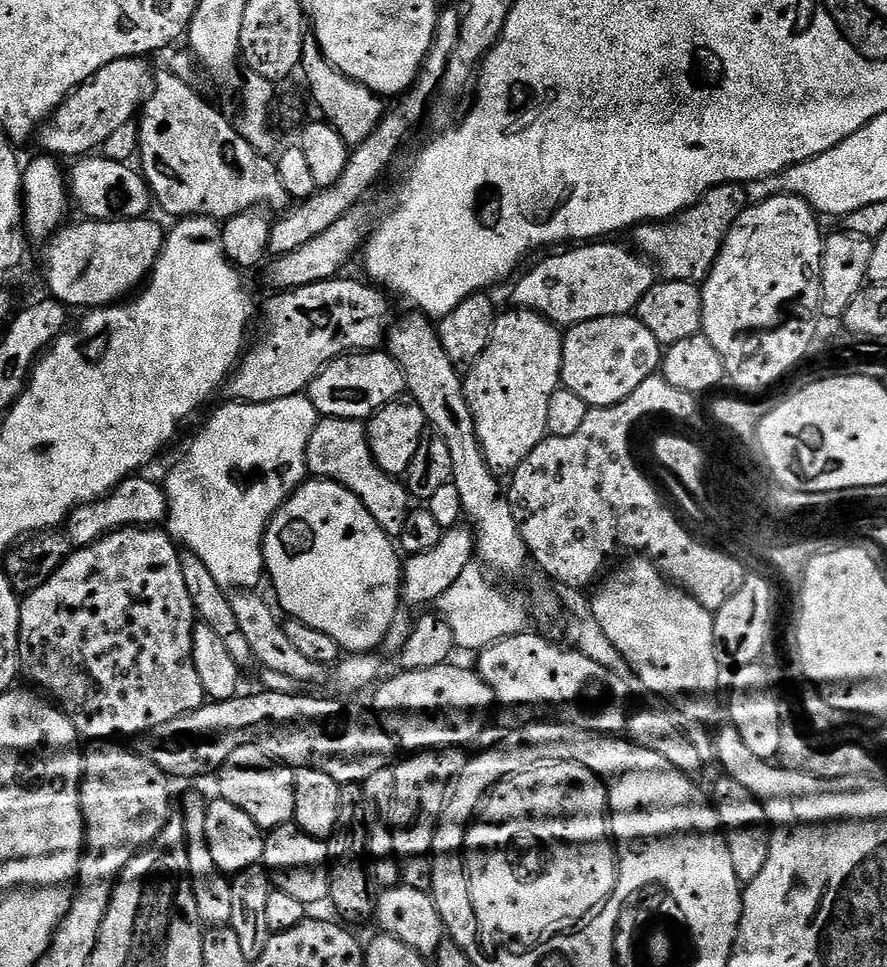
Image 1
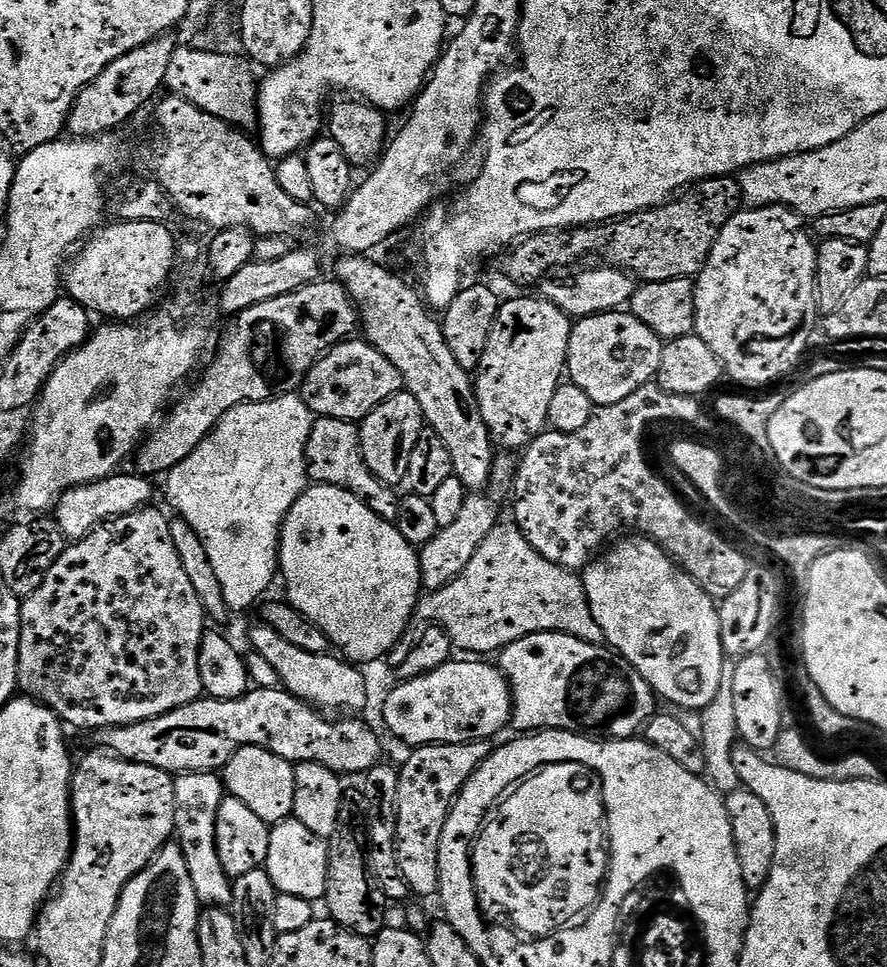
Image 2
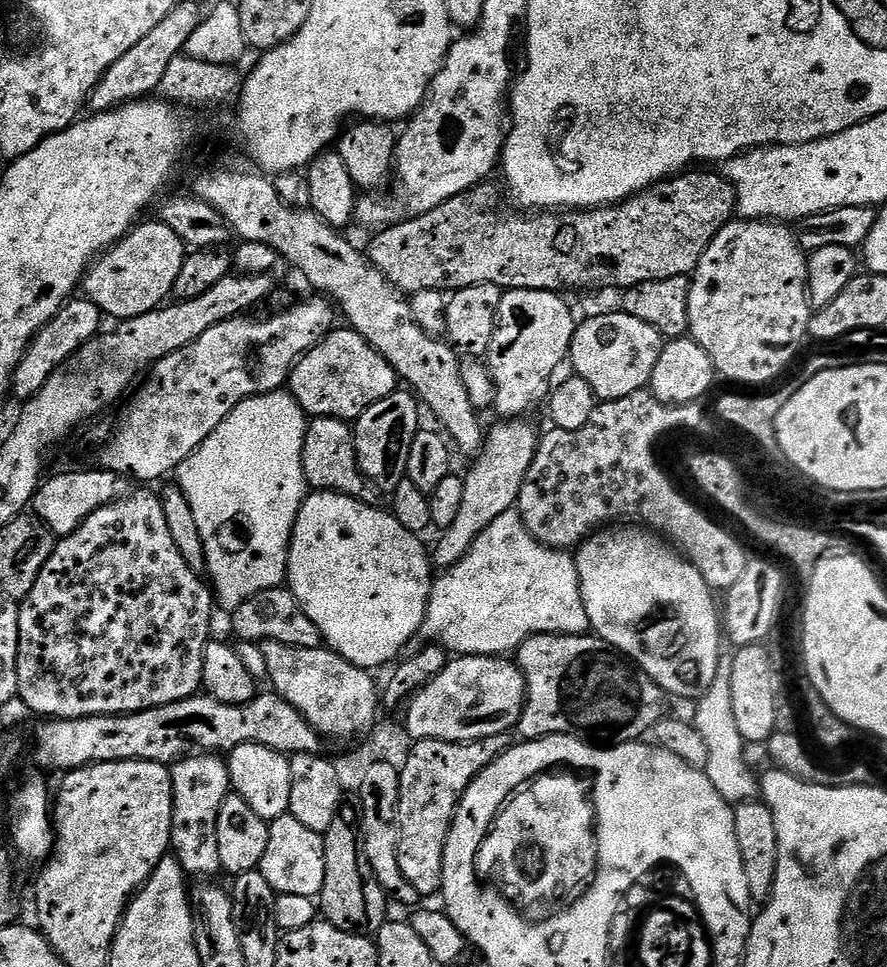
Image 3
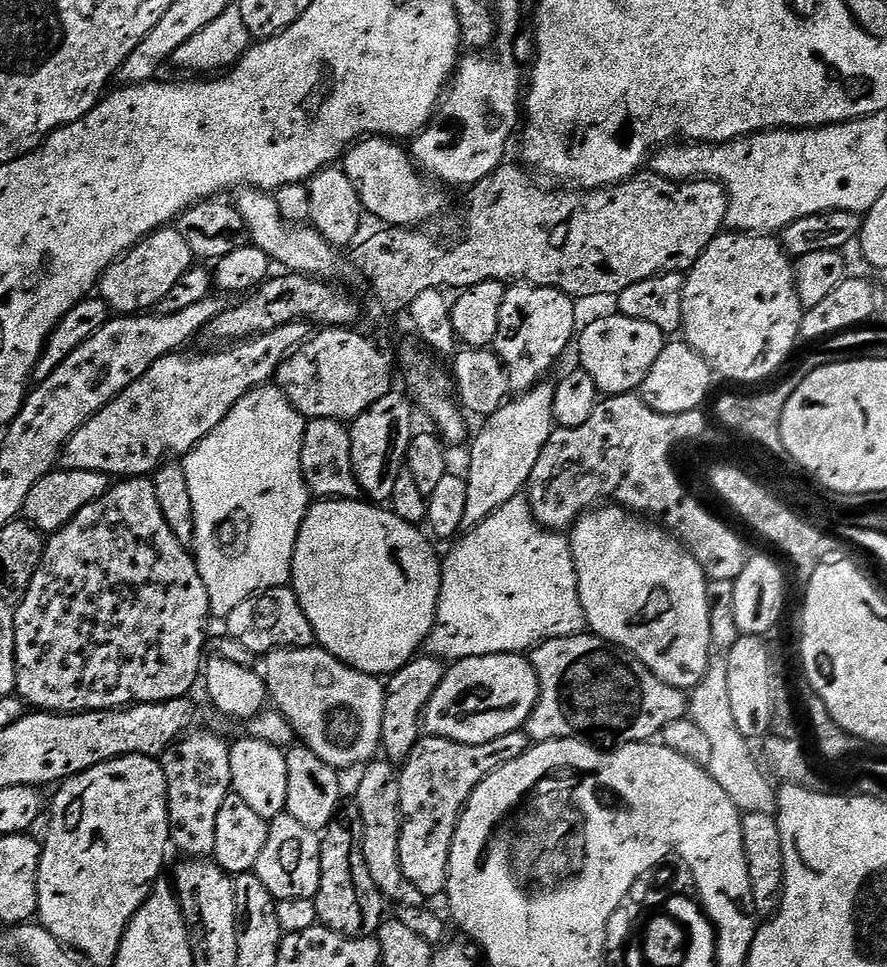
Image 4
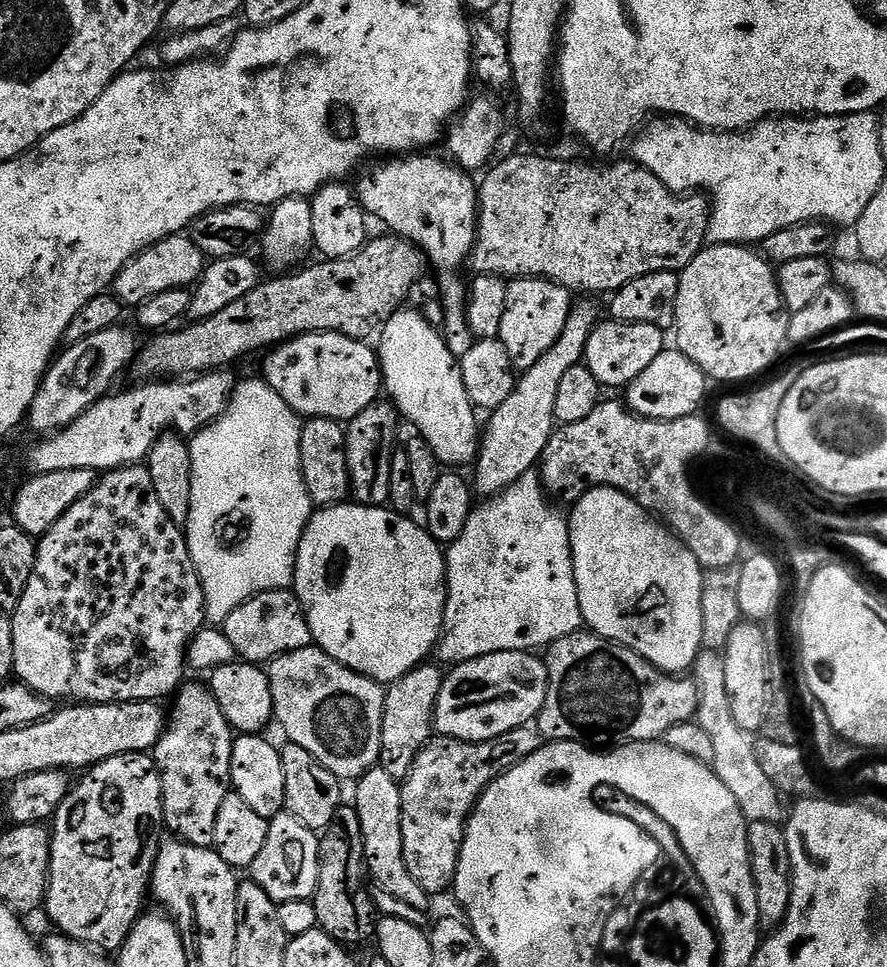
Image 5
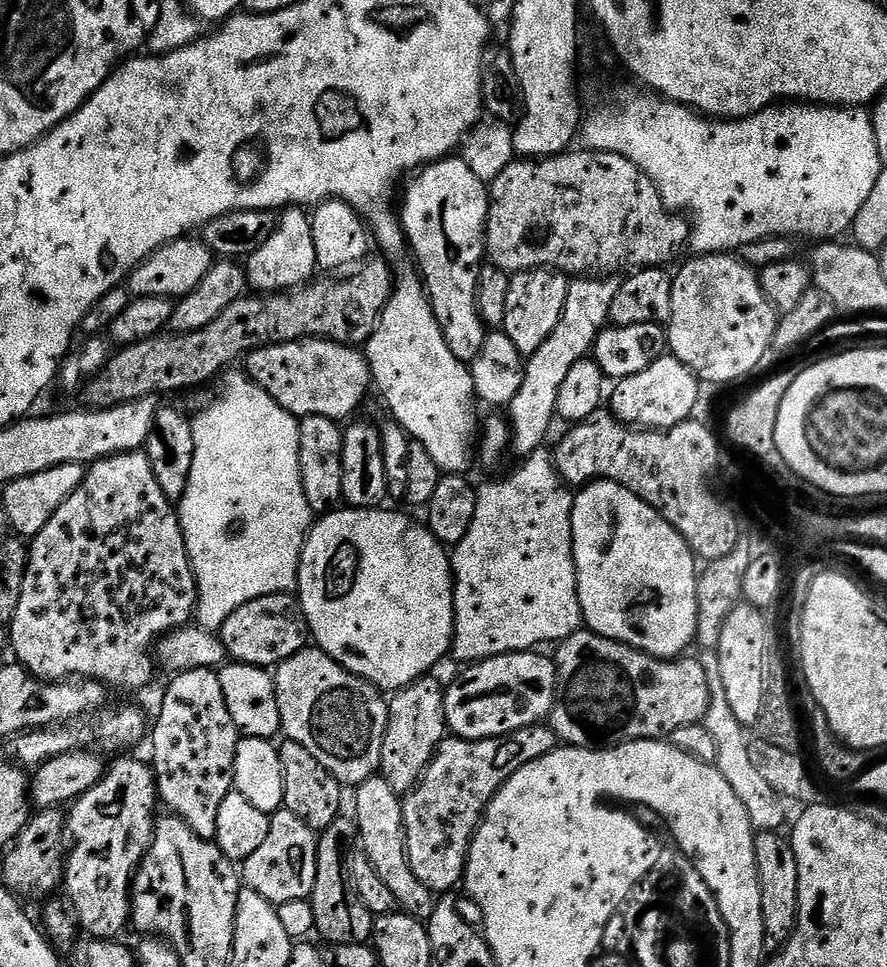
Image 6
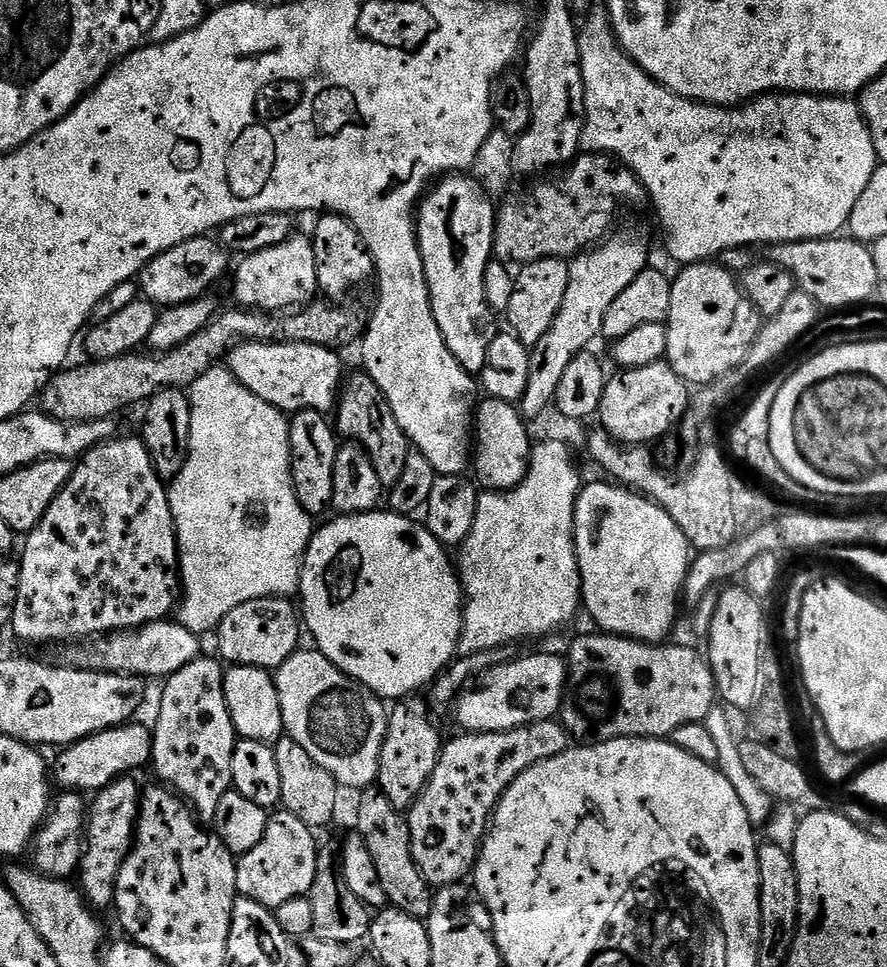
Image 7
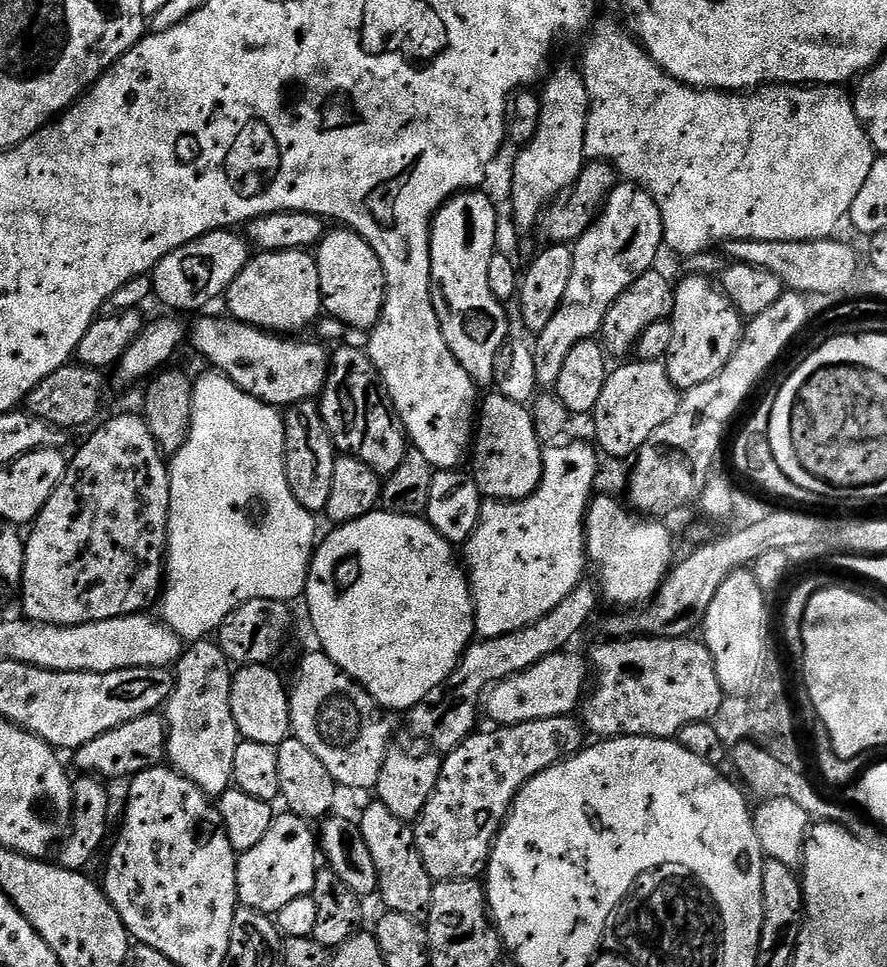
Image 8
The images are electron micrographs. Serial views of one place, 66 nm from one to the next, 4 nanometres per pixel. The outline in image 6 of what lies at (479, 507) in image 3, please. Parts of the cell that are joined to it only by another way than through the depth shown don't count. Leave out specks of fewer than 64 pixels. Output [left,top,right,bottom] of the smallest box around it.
[506,278,618,458]

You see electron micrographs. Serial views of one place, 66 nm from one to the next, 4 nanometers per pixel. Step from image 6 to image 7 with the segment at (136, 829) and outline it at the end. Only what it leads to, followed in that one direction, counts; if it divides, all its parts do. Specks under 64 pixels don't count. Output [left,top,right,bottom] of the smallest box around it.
[78,778,142,909]

